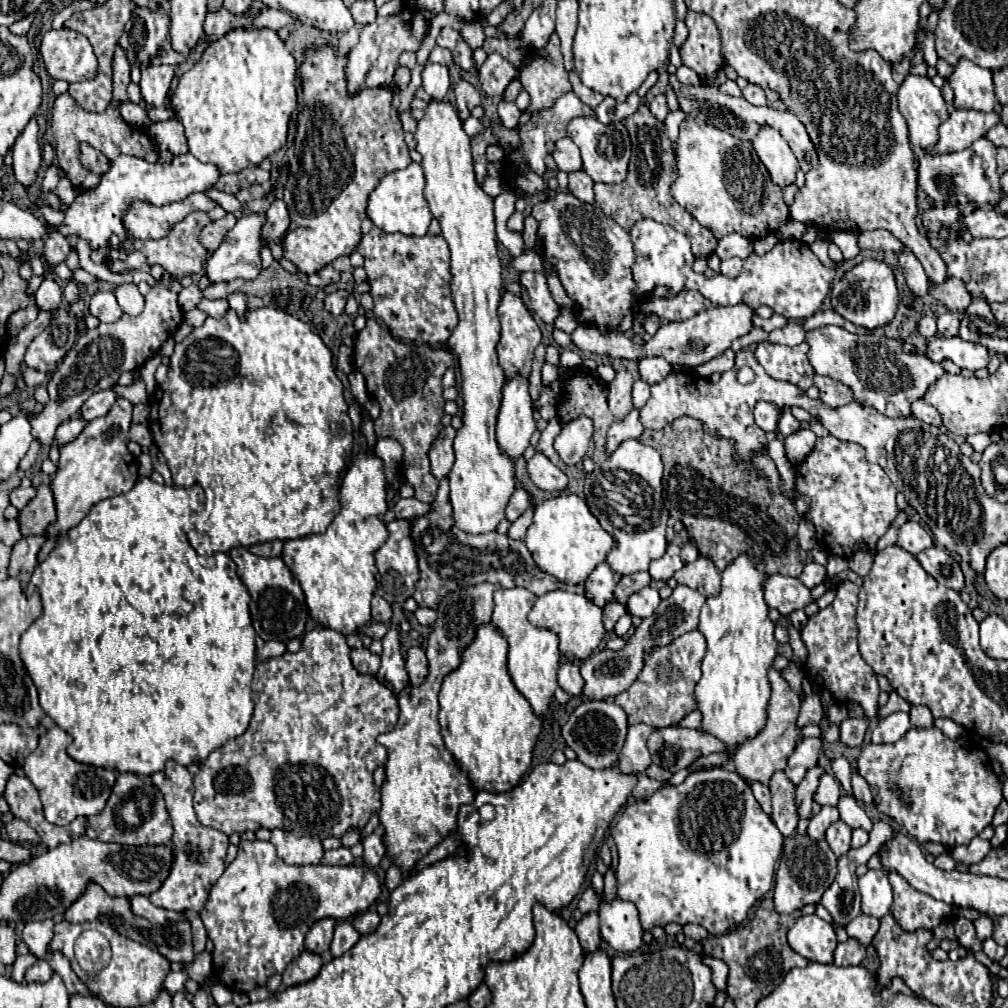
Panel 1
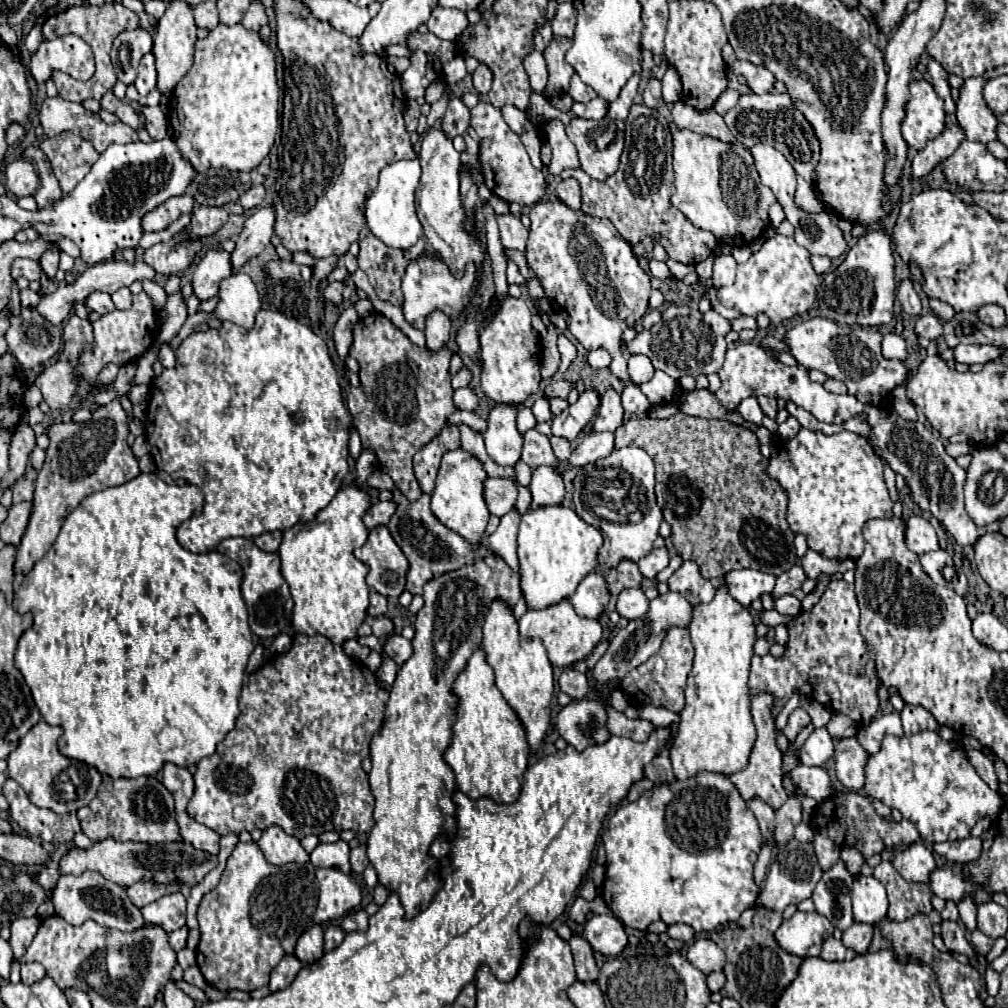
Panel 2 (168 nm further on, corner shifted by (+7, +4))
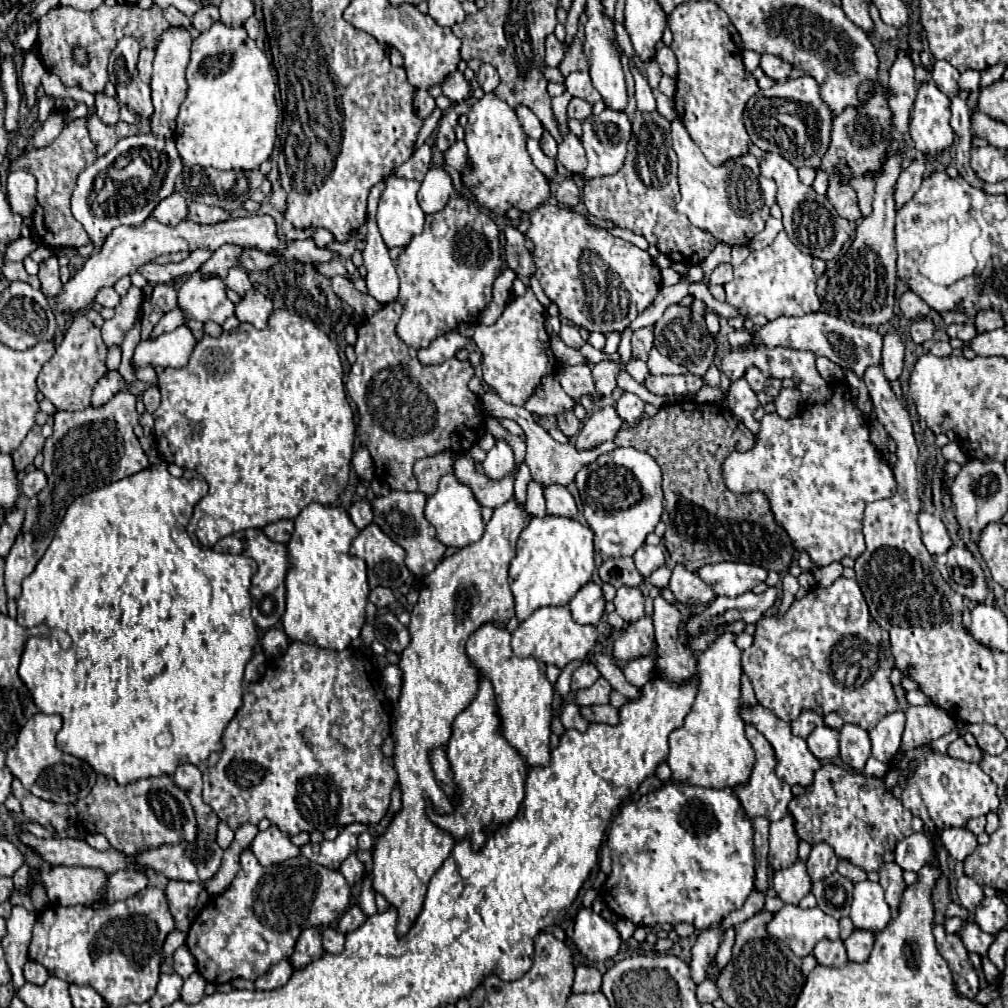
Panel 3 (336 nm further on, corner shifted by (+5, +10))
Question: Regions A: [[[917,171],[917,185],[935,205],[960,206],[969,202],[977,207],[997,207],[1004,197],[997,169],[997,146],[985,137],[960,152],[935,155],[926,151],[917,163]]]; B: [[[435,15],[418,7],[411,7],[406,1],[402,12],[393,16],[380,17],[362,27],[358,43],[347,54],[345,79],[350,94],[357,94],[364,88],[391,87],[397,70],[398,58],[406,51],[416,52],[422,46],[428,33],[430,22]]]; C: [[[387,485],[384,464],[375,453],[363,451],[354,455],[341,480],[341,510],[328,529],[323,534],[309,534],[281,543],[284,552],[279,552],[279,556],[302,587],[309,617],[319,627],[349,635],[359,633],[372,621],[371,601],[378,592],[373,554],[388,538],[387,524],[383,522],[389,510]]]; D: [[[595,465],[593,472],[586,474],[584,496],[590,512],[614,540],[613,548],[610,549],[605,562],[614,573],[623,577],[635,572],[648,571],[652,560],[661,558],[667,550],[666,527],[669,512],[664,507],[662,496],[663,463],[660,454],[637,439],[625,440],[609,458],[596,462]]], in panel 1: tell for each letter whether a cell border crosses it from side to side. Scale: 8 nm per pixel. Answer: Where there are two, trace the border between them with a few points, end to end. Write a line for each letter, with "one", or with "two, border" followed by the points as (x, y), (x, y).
A: one
B: one
C: one
D: one

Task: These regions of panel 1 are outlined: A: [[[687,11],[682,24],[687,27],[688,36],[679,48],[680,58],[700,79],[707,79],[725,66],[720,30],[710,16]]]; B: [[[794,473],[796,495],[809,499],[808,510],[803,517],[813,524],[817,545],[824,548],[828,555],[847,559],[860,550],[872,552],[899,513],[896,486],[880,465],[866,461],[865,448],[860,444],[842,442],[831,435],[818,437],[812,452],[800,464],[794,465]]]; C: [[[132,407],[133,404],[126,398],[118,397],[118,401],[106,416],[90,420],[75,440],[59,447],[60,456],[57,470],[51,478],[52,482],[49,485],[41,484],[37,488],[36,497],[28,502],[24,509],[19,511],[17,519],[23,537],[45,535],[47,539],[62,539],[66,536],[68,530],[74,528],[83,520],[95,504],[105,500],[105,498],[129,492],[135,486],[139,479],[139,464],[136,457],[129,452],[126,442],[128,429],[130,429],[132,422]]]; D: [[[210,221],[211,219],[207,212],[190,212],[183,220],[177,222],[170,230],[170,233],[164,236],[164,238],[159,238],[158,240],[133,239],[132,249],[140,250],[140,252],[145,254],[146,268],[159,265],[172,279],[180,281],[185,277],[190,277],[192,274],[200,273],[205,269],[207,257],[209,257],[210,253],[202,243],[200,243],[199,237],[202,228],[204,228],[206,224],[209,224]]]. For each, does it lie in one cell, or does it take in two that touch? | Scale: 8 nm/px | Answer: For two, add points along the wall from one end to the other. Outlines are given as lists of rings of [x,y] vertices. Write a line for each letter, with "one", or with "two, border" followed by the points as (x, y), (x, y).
A: one
B: one
C: two, border (49, 485), (55, 507), (55, 517), (45, 528), (45, 534)
D: one

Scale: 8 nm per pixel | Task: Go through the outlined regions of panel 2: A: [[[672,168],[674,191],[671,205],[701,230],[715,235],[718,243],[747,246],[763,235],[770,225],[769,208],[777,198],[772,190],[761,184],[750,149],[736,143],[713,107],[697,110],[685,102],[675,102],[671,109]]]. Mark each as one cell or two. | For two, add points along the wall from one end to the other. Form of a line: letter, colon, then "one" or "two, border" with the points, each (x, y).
A: two, border (672, 122), (679, 127), (735, 143)

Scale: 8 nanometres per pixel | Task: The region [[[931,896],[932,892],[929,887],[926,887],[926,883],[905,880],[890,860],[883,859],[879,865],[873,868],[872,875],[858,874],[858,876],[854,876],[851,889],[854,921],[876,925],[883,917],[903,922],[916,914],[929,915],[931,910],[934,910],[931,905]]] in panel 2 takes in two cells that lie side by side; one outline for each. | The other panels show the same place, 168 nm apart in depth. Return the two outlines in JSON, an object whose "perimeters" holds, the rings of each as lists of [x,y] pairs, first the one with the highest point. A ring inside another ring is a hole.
{"perimeters":[[[[883,859],[873,868],[872,876],[876,876],[885,886],[888,897],[888,912],[886,917],[897,922],[903,922],[916,914],[929,915],[933,906],[929,887],[926,883],[905,880],[890,860]]],[[[854,876],[851,889],[854,921],[876,925],[888,912],[888,897],[885,886],[876,876]]]]}

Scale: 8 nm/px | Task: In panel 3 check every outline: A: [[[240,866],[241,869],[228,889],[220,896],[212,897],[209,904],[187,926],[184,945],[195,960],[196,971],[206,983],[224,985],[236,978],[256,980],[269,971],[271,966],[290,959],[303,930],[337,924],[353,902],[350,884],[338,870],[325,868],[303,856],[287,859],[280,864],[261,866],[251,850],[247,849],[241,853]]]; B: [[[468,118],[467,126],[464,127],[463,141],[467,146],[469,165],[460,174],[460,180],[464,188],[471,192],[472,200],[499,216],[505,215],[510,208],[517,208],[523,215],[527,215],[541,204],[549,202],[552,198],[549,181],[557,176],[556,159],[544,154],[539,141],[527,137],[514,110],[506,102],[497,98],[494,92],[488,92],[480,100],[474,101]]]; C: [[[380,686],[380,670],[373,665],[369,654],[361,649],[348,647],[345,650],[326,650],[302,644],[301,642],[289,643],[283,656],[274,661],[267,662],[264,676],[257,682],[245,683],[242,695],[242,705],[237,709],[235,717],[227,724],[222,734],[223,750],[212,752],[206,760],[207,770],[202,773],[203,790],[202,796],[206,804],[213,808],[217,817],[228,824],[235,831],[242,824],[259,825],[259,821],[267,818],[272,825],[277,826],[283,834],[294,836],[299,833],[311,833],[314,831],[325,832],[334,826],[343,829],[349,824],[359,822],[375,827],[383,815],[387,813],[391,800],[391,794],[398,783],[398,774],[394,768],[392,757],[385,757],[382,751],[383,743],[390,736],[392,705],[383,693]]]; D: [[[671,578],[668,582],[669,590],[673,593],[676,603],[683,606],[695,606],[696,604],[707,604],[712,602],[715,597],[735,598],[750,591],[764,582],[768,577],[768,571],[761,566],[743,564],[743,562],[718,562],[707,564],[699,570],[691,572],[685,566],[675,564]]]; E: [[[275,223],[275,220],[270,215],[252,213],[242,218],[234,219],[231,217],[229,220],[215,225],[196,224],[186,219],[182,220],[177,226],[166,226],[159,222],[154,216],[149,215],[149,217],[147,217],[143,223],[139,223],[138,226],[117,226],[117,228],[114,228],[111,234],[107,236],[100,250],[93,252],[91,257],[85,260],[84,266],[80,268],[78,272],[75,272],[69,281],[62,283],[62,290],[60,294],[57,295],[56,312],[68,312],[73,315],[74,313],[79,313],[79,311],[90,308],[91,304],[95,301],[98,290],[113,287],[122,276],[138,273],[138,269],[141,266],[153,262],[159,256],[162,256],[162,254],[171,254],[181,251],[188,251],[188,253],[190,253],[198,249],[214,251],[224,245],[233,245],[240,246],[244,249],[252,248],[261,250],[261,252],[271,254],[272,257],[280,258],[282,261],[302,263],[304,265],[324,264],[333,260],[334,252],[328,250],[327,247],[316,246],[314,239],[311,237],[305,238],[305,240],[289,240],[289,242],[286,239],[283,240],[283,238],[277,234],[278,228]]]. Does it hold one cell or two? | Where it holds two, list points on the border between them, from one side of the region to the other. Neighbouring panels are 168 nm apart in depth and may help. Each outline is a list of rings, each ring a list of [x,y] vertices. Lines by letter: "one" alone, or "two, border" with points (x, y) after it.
A: one
B: two, border (528, 137), (525, 142), (526, 152), (536, 169), (548, 181)
C: one
D: two, border (694, 573), (710, 587), (716, 596)
E: one

